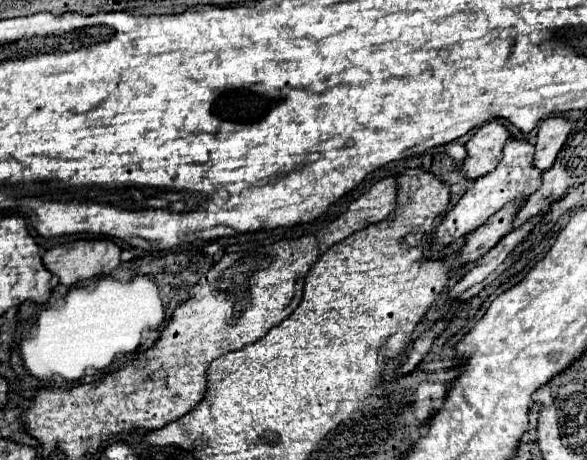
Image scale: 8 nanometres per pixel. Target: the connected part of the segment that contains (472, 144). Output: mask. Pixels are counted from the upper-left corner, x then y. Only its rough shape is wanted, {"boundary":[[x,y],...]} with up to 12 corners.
{"boundary":[[489,121],[467,141],[463,175],[491,173],[509,131]]}

